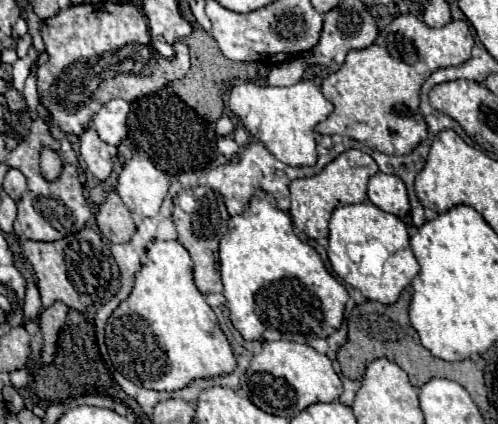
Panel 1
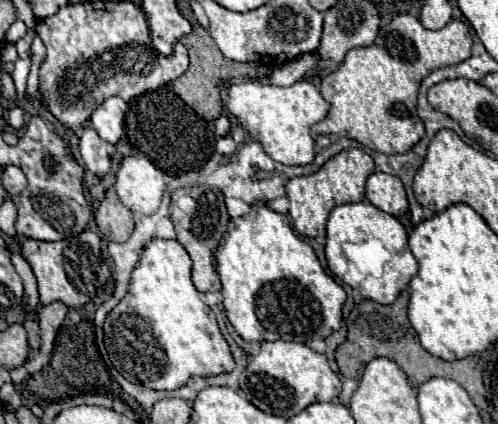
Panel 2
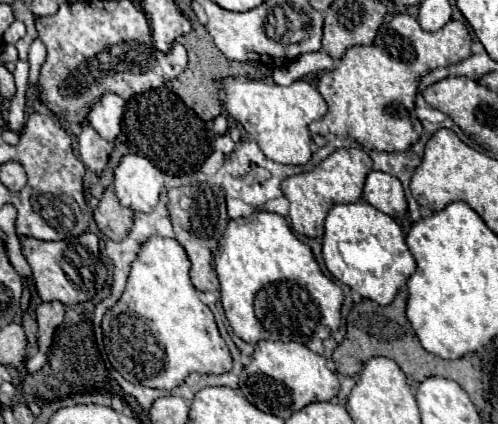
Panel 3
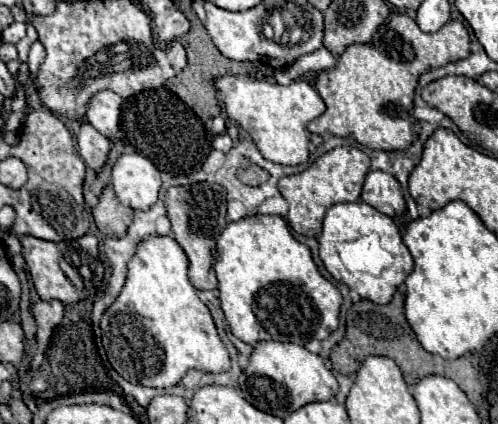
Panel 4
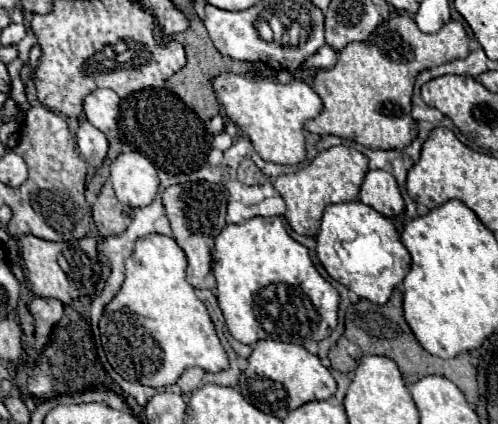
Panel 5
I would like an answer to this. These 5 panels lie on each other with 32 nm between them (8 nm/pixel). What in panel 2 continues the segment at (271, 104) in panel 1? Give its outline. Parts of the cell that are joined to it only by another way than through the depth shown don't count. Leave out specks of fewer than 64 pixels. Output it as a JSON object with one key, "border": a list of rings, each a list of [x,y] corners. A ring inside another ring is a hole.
{"border":[[[256,80],[232,82],[228,84],[226,108],[238,118],[244,130],[252,134],[252,140],[256,140],[272,160],[290,166],[304,166],[314,160],[314,140],[310,136],[310,126],[320,122],[330,110],[320,90],[306,80],[300,80],[288,88],[262,84]]]}

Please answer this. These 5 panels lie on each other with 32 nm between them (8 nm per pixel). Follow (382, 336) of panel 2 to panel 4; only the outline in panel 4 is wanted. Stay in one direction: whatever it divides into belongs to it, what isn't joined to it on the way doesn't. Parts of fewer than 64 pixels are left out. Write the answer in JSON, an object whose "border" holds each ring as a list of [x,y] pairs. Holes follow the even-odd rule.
{"border":[[[400,288],[394,294],[392,302],[388,302],[386,306],[374,304],[370,300],[360,300],[358,304],[354,304],[348,310],[346,318],[354,318],[354,320],[346,324],[346,336],[330,352],[330,360],[332,360],[332,366],[336,372],[340,372],[340,374],[356,372],[360,366],[360,360],[364,360],[366,354],[386,356],[386,358],[392,358],[400,366],[400,370],[406,378],[406,384],[416,384],[416,380],[430,376],[430,374],[448,376],[450,380],[456,380],[456,384],[460,384],[460,388],[464,388],[464,392],[468,392],[468,400],[472,400],[472,404],[476,404],[476,406],[482,404],[478,366],[474,366],[472,354],[460,356],[458,360],[444,360],[440,356],[426,352],[420,346],[420,342],[416,340],[410,324],[404,318],[404,288]],[[410,338],[412,338],[412,344],[410,344]],[[420,350],[422,350],[422,356],[420,356]]]}

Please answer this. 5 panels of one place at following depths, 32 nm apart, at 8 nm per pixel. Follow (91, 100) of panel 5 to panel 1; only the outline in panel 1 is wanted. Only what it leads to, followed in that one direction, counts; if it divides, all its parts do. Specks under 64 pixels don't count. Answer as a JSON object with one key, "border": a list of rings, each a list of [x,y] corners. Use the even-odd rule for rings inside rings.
{"border":[[[112,98],[110,102],[106,102],[92,118],[92,126],[98,132],[98,136],[112,144],[118,146],[122,138],[126,138],[126,116],[128,116],[128,102],[120,100],[120,98]]]}

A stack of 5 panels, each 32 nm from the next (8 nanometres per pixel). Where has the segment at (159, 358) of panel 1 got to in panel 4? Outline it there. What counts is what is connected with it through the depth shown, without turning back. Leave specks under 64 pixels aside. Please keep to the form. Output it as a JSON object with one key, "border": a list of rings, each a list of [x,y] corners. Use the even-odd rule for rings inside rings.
{"border":[[[148,236],[138,242],[136,254],[128,262],[126,284],[100,320],[102,346],[112,368],[124,380],[152,388],[172,388],[190,368],[198,368],[202,372],[224,372],[230,368],[230,356],[216,332],[206,304],[196,296],[196,288],[188,282],[186,268],[188,258],[174,238]]]}

